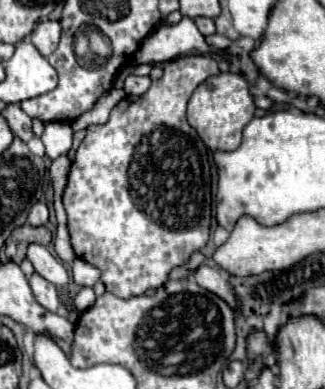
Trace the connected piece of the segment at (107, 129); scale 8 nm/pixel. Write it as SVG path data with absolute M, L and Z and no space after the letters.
M188 55L188 57L180 57L180 59L174 59L174 61L168 61L164 65L164 75L158 79L158 81L152 81L150 89L140 95L140 97L124 97L112 111L110 111L110 119L104 123L104 125L90 125L86 129L86 137L82 139L78 151L76 151L76 159L72 163L72 169L70 169L70 175L68 175L68 185L64 189L64 209L66 209L66 215L68 215L68 231L70 231L70 239L72 239L72 247L74 247L74 253L96 265L100 271L102 271L102 281L106 285L106 291L112 291L114 295L122 297L122 299L128 299L128 297L134 297L134 295L144 295L146 291L150 289L158 289L166 279L168 279L168 273L178 267L178 265L184 265L188 261L188 257L194 253L194 251L200 251L206 241L208 241L208 235L210 235L210 163L208 163L208 149L206 145L202 143L202 139L198 137L196 129L190 127L186 123L186 103L192 95L192 91L204 81L208 79L210 75L216 75L220 73L216 61L212 57L204 57L204 55Z

